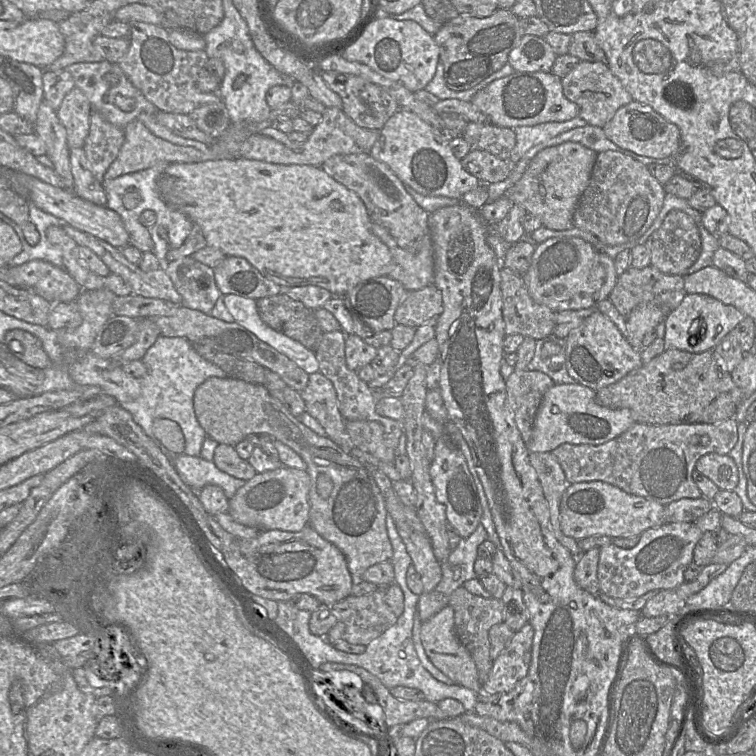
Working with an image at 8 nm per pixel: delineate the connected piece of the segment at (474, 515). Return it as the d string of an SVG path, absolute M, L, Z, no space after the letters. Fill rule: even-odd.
M447 434L436 440L435 455L429 469L436 498L445 507L447 522L461 538L469 537L481 523L483 508L465 457Z

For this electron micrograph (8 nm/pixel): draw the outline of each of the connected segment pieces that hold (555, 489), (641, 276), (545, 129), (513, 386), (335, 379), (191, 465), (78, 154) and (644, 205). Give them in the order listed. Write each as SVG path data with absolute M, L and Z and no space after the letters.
M530 452L529 461L541 483L550 513L550 526L557 541L572 555L579 557L583 552L578 541L566 536L560 526L560 503L566 489L571 485L552 452Z
M652 265L642 269L630 266L623 274L618 276L608 300L625 319L636 307L647 304L659 307L666 317L680 305L686 294L683 276L664 274Z
M579 116L563 122L545 122L533 126L518 126L514 128L516 144L513 148L510 161L515 165L523 155L533 146L549 140L565 131L587 125Z
M524 338L516 351L515 370L506 379L509 407L525 443L531 439L535 417L545 392L555 384L547 374L527 369L534 356L535 345L535 339Z
M342 330L323 332L320 343L315 350L319 371L333 383L342 416L346 420L380 422L384 427L386 445L396 449L403 433L403 422L381 416L377 413L376 404L386 395L383 387L371 387L367 382L359 378L357 371L348 368L345 358L345 339L346 334Z
M184 453L175 456L174 467L183 482L199 491L206 485L221 487L228 499L232 498L246 481L221 471L213 461Z
M72 148L70 165L73 175L72 191L82 199L99 206L107 206L107 195L102 184L92 174L83 148Z
M618 151L597 154L587 187L573 215L573 225L596 236L603 244L638 243L658 216L666 191L646 165Z

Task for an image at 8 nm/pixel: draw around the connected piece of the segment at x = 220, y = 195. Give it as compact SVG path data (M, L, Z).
M245 158L207 160L195 163L174 162L169 164L156 181L160 198L172 209L184 213L199 225L203 231L206 245L221 250L226 256L245 258L263 276L282 288L316 285L330 291L334 296L341 296L354 288L359 282L388 274L392 255L387 247L371 230L372 220L361 198L352 190L328 175L321 166L300 164L276 164Z

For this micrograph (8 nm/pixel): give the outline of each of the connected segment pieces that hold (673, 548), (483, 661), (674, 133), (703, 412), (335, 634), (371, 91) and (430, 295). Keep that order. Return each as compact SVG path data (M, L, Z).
M669 522L645 530L640 540L631 549L623 549L615 544L600 547L598 580L600 592L618 599L637 599L652 590L675 590L685 582L684 572L693 561L694 548L703 531L693 522Z
M463 586L453 591L449 598L449 605L454 610L454 624L456 635L461 644L468 650L472 656L480 683L484 685L493 666L493 660L490 657L489 630L492 626L503 621L503 603L501 599L489 598L474 595L467 591Z
M635 100L620 107L603 129L606 136L621 148L652 158L672 158L680 144L680 130L675 124L651 106Z
M665 349L619 381L596 391L596 402L610 409L627 408L635 423L714 423L735 417L744 394L717 360L714 349L690 353Z
M379 587L373 593L361 596L349 595L345 599L333 604L331 607L332 613L336 617L336 624L328 631L325 639L329 643L345 640L351 644L367 646L371 641L393 626L397 622L398 616L394 614L384 601L385 588Z
M320 72L328 87L343 101L343 112L359 127L381 130L400 109L397 101L382 87L352 74Z
M432 284L407 291L395 311L394 320L397 324L417 328L432 317L438 317L442 310L442 293Z

